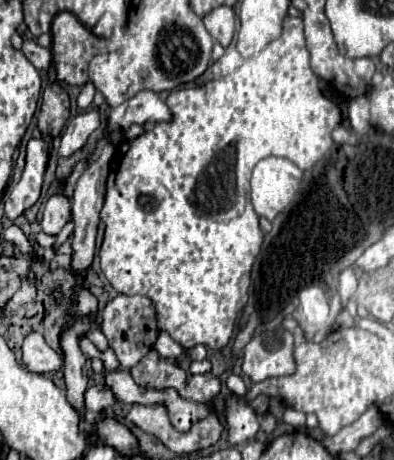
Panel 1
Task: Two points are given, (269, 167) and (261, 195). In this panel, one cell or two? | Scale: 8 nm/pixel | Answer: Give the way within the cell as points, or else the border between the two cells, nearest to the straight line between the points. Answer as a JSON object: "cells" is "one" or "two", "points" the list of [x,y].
{"cells":"one","points":[[264,181]]}

